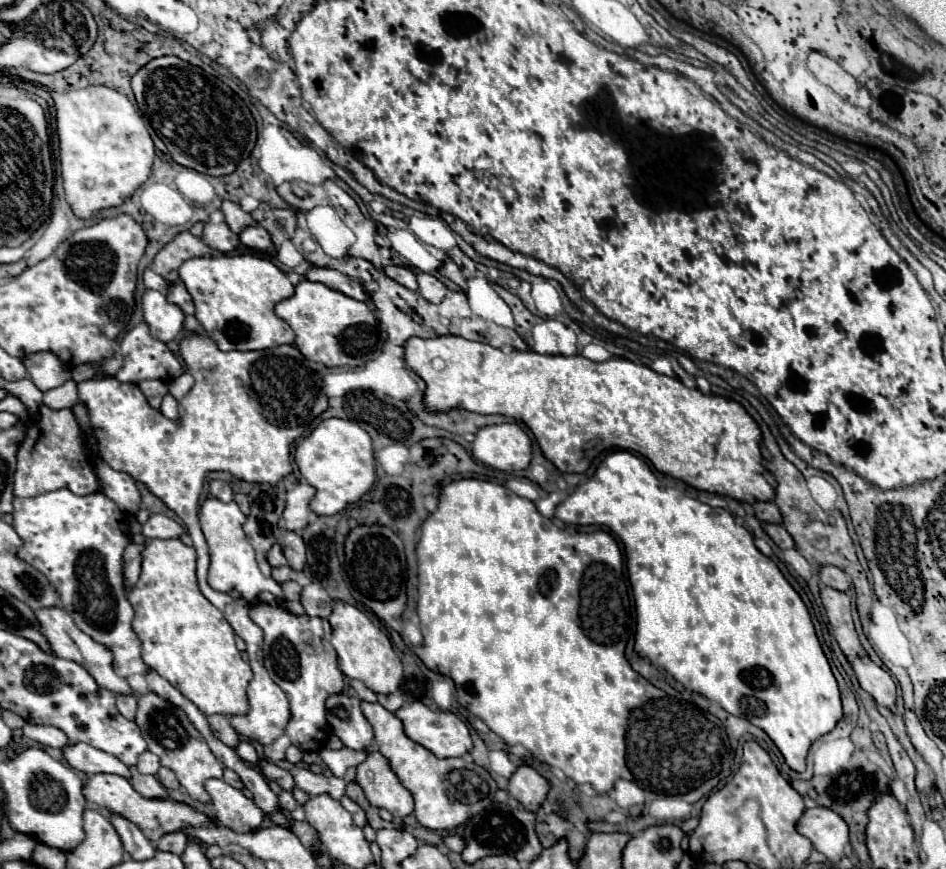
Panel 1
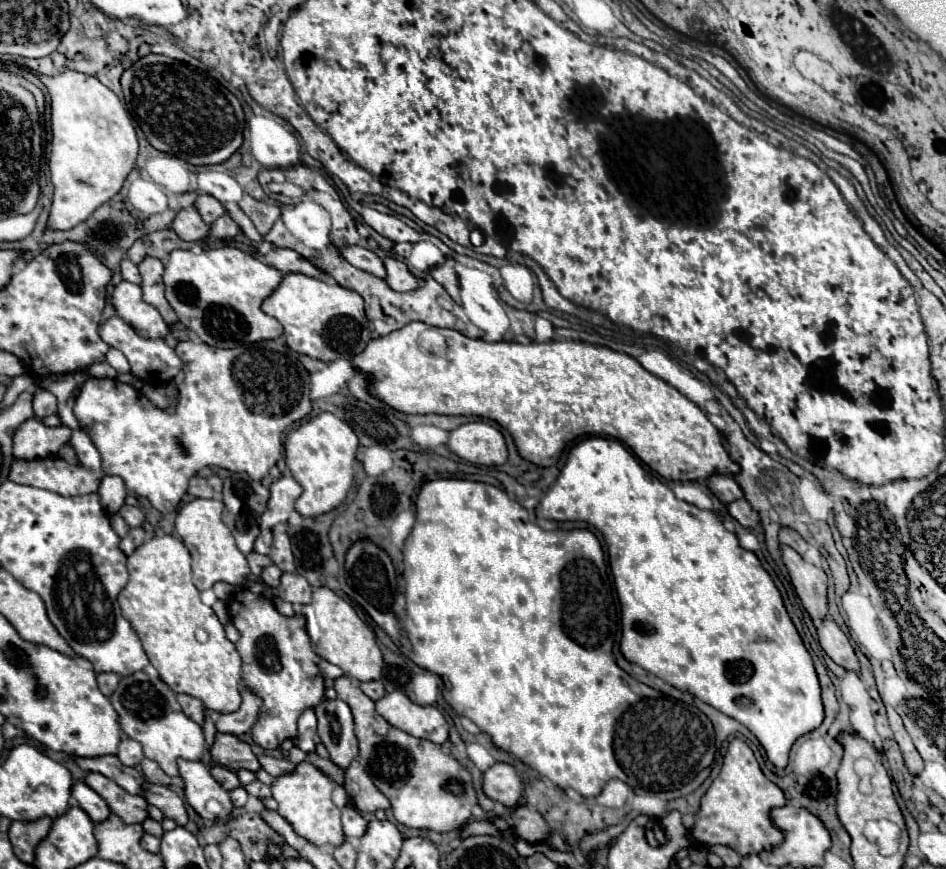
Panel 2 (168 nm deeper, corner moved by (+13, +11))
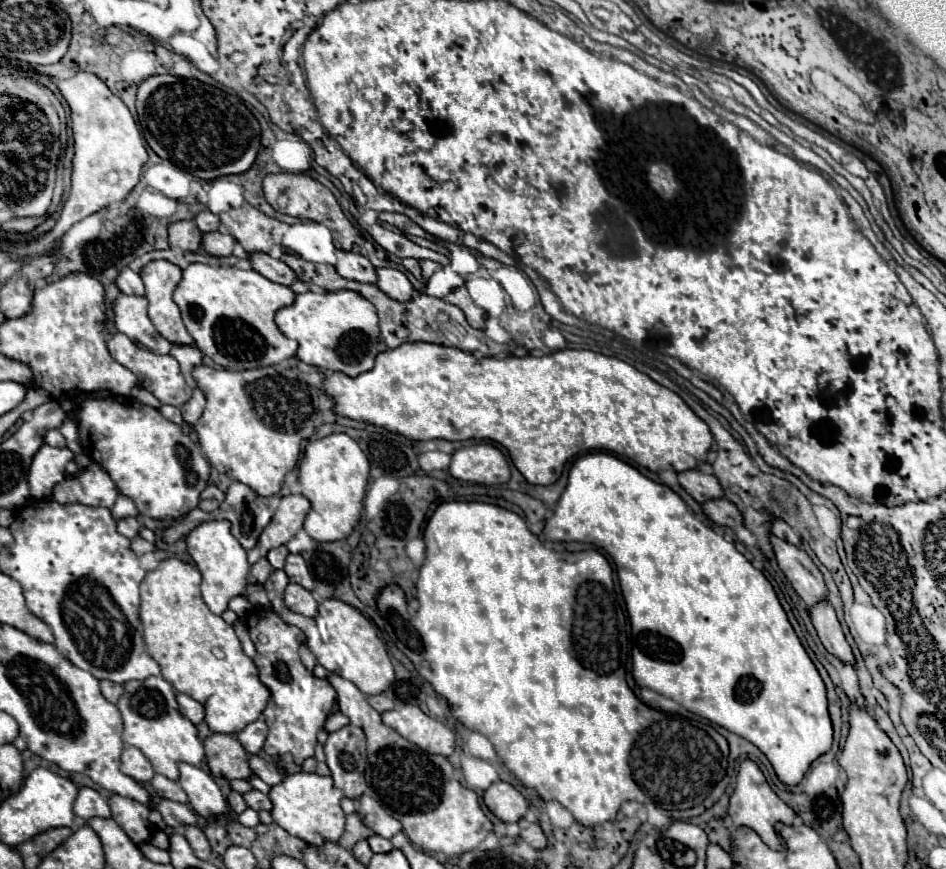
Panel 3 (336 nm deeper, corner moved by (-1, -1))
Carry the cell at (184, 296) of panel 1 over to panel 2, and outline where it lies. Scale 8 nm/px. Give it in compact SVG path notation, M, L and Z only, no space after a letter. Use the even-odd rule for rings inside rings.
M144 258L140 264L140 274L142 274L142 292L144 292L144 300L152 306L156 306L162 314L162 318L168 324L174 324L176 312L172 310L172 306L168 306L168 300L164 296L164 282L162 282L162 274L164 274L164 264L158 258Z

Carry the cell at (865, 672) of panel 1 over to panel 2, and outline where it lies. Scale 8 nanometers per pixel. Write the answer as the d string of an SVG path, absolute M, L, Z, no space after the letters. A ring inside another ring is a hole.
M826 618L824 624L818 628L818 640L820 646L824 648L824 652L842 668L846 668L848 672L860 674L860 660L850 644L850 640L846 638L846 634L836 626L836 622L832 618Z

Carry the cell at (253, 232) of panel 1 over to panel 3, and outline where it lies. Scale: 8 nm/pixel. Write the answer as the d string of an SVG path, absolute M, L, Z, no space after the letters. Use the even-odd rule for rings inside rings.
M204 232L202 234L202 250L206 254L212 254L212 256L230 256L232 254L232 248L234 248L236 240L226 234L222 236L220 232Z

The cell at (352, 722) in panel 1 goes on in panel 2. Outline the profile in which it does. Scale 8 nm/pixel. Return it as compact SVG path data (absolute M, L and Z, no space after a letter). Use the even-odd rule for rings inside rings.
M324 698L316 708L318 734L322 744L328 748L330 758L340 768L348 768L358 756L358 742L354 734L354 720L348 704L340 698Z

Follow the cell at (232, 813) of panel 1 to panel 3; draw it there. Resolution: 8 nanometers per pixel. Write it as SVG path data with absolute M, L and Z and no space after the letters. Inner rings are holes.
M182 762L178 768L180 768L178 784L188 794L190 806L200 816L212 818L228 812L228 802L224 800L214 778L208 772L204 772L204 768L198 768L186 762Z

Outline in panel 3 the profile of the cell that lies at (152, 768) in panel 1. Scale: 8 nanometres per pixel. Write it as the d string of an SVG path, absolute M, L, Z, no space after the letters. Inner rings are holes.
M124 746L122 754L120 754L120 770L140 784L150 782L150 778L154 776L154 770L152 770L148 758L134 746Z

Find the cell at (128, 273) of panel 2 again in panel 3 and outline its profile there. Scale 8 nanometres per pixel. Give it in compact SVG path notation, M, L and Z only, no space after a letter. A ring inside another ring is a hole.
M130 268L122 270L122 274L118 274L116 286L122 294L136 294L136 296L144 294L144 284L142 284L140 276L136 272L132 272Z

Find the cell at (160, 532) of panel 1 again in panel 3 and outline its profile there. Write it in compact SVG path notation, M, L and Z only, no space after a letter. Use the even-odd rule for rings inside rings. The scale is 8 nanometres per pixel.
M122 518L122 520L118 520L118 532L120 532L122 536L130 538L130 540L138 536L140 528L142 528L142 526L138 524L136 518Z

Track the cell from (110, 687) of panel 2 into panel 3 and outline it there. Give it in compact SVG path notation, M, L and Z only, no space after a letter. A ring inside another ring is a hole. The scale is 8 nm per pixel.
M102 680L102 682L100 682L100 690L102 690L104 698L106 698L108 702L112 702L112 704L116 704L118 698L122 696L122 692L124 692L124 688L122 688L120 684L110 682L110 680Z

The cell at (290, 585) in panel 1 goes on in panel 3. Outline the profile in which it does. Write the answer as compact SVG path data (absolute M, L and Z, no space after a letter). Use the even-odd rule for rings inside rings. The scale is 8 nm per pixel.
M274 570L264 586L266 586L272 594L278 594L278 596L280 596L280 594L284 592L284 588L288 586L288 576L286 576L286 572L284 572L284 570Z

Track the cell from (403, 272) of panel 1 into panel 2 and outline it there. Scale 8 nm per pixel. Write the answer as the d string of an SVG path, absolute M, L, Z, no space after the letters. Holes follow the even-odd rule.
M346 246L346 248L342 248L340 252L342 252L342 256L344 256L352 266L356 266L356 268L360 268L360 270L364 270L364 272L370 272L370 274L374 274L374 276L378 276L378 278L384 278L384 274L386 274L386 270L384 270L384 260L382 260L378 254L374 254L372 250L362 248L362 246Z

